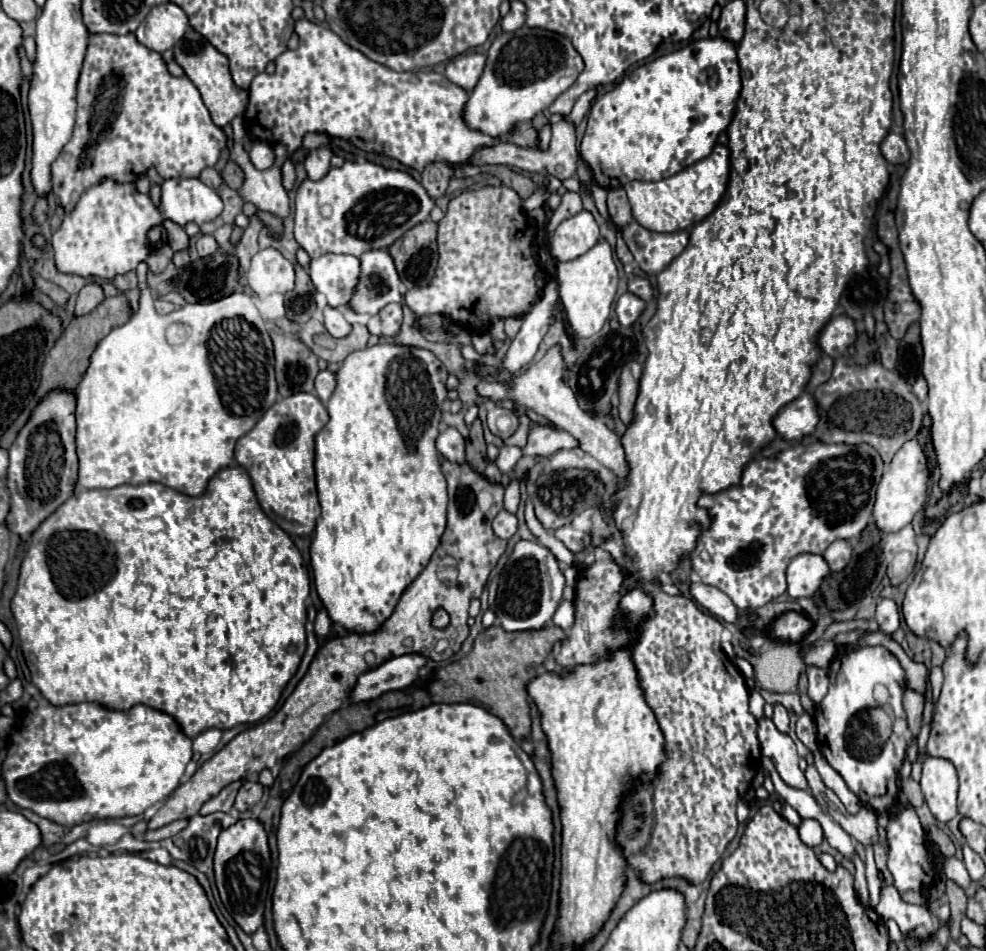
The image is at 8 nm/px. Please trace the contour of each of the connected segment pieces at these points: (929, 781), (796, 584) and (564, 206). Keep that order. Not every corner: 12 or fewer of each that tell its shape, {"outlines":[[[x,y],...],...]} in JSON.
{"outlines":[[[926,757],[920,781],[932,815],[956,817],[958,777],[950,761]],[[800,553],[786,569],[788,595],[814,597],[830,573],[820,555]],[[566,193],[560,207],[548,217],[546,233],[582,211],[578,193]]]}

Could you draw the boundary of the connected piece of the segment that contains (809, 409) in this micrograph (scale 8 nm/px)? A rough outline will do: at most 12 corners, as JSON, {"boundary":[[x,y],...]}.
{"boundary":[[810,393],[784,405],[772,425],[784,441],[814,431],[818,407]]}

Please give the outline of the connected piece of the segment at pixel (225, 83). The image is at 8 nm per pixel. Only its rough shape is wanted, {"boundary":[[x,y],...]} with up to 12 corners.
{"boundary":[[188,29],[174,59],[198,87],[214,125],[248,105],[228,59]]}

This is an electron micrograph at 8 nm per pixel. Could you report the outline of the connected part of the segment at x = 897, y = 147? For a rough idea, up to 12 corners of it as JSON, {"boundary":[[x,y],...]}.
{"boundary":[[890,131],[880,143],[888,163],[900,165],[910,159],[902,133]]}

